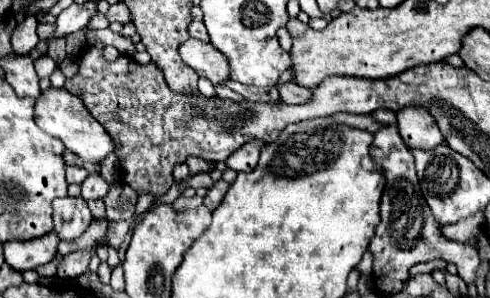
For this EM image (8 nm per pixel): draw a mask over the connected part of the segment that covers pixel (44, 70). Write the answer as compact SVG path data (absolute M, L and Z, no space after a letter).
M48 55L40 57L40 59L34 61L34 63L36 63L36 73L38 73L40 77L50 77L50 75L54 73L54 69L58 67L56 61L54 61L52 57L48 57Z

